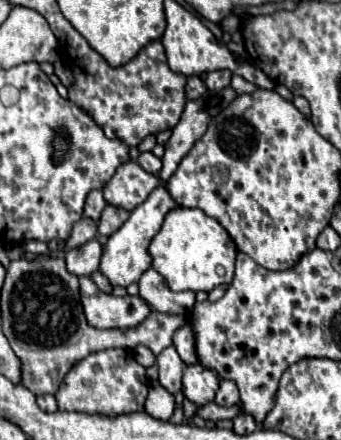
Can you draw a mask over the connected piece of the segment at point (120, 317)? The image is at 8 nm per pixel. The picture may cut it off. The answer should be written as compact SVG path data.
M81 276L81 304L87 322L95 328L137 328L151 312L149 304L141 296L113 296L101 292L91 278Z

